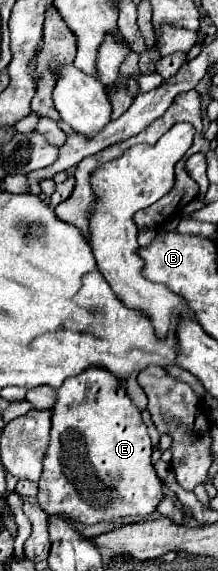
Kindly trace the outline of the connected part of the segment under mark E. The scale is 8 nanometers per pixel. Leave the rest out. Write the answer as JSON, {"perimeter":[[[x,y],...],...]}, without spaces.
{"perimeter":[[[87,368],[57,390],[49,448],[37,500],[49,516],[97,524],[117,518],[147,520],[161,500],[163,484],[151,462],[151,438],[125,386],[103,368]]]}

